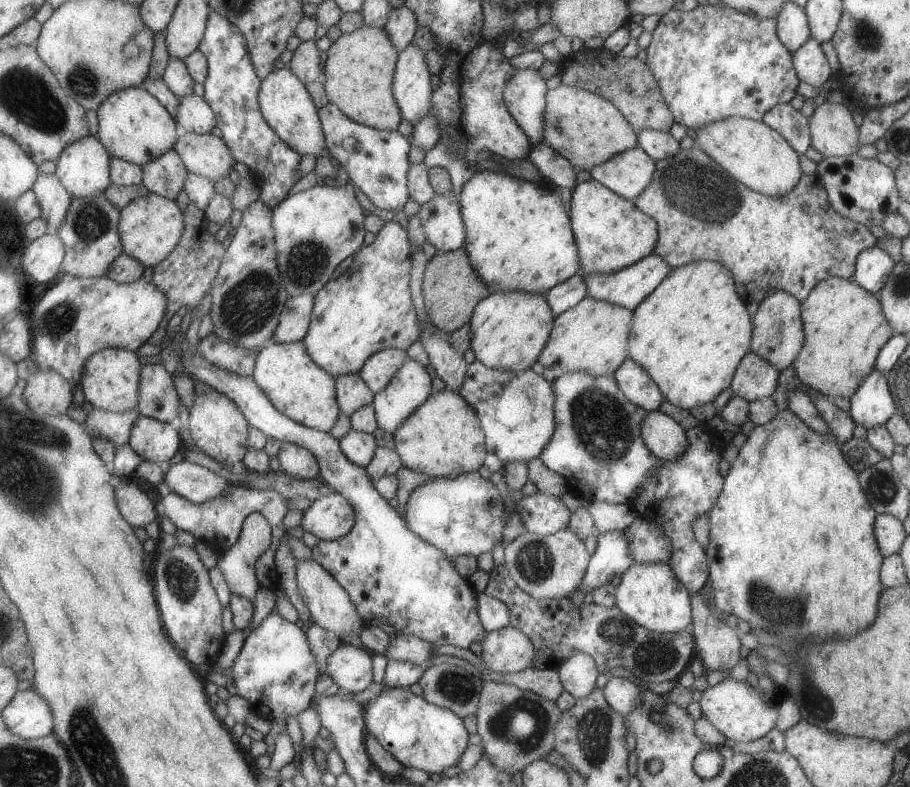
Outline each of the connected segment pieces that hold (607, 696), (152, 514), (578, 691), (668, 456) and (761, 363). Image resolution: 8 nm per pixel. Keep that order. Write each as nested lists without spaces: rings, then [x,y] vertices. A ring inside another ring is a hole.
[[[608,676],[601,694],[607,705],[619,715],[625,716],[641,702],[641,690],[633,682],[625,678]]]
[[[117,476],[115,480],[115,503],[121,517],[129,526],[145,529],[149,522],[159,520],[153,502],[145,492],[141,492],[133,482],[129,482],[129,478]]]
[[[571,652],[569,658],[557,666],[556,672],[563,690],[576,700],[585,698],[595,688],[599,674],[593,658],[578,652]]]
[[[659,410],[645,411],[645,418],[639,424],[639,436],[647,450],[660,460],[673,462],[687,448],[683,428]]]
[[[748,351],[735,368],[730,388],[733,395],[752,402],[771,397],[777,388],[780,371],[767,360]]]

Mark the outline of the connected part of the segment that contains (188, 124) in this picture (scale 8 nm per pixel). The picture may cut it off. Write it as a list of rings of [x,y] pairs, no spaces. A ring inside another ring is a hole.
[[[189,94],[177,97],[175,122],[178,129],[194,134],[211,133],[215,127],[214,116],[203,98]]]

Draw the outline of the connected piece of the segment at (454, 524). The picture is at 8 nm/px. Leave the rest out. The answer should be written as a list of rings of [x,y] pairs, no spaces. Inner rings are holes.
[[[477,471],[453,478],[431,477],[429,482],[423,482],[415,490],[411,490],[405,504],[405,523],[415,536],[441,550],[449,562],[454,563],[457,556],[473,556],[477,559],[483,552],[491,553],[495,544],[502,543],[503,514],[506,513],[502,500],[497,488],[488,479],[481,478]]]

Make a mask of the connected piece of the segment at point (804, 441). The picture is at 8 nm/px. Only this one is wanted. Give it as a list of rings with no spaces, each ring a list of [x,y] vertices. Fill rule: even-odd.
[[[786,409],[778,411],[769,422],[755,425],[746,436],[745,443],[741,444],[741,448],[737,451],[737,456],[729,466],[727,476],[724,477],[719,497],[707,514],[709,544],[704,552],[707,556],[708,579],[712,588],[712,603],[715,605],[715,609],[725,615],[735,615],[738,619],[749,623],[752,629],[769,629],[775,636],[795,638],[795,640],[849,638],[849,636],[857,634],[859,630],[867,628],[867,624],[871,626],[871,622],[875,620],[879,592],[883,588],[879,580],[883,557],[879,553],[874,536],[876,513],[860,488],[858,473],[845,462],[840,444],[831,436],[813,432],[791,410]]]

